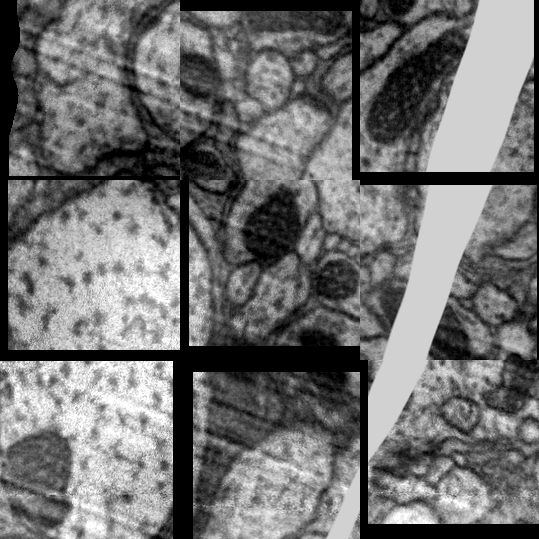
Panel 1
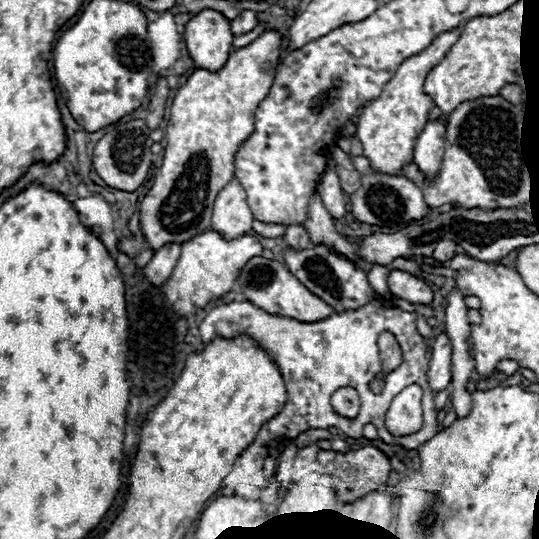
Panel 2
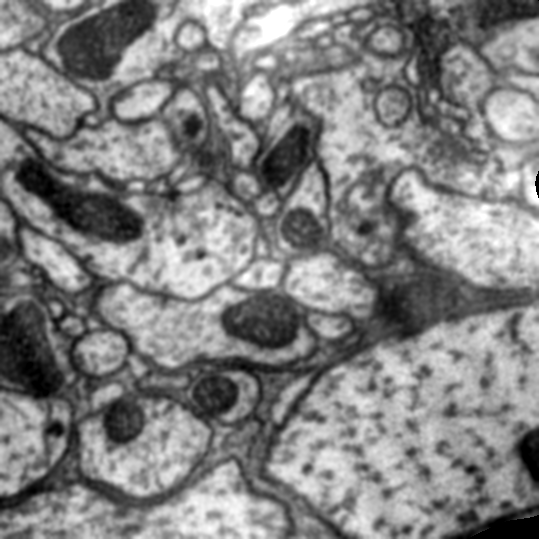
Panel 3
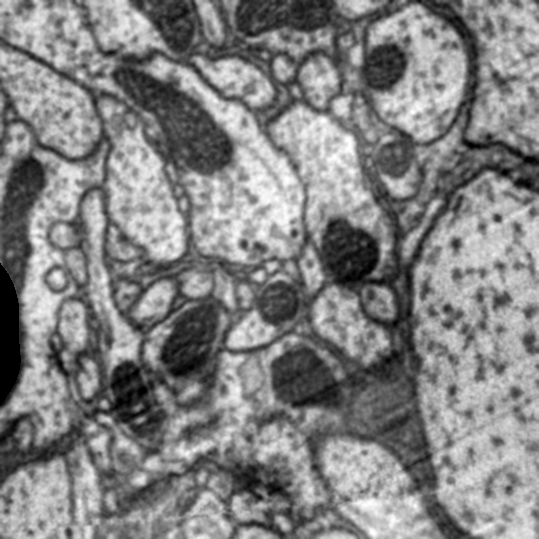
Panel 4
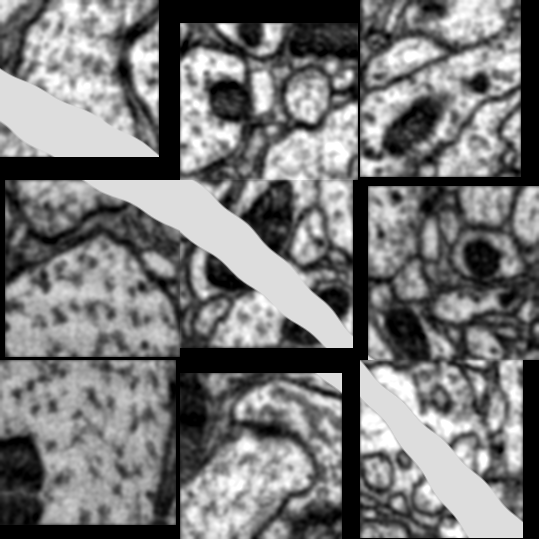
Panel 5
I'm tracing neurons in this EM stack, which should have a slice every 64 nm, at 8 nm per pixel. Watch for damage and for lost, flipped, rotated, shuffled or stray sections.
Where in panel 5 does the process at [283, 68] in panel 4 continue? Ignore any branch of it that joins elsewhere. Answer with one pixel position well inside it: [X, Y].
[344, 81]

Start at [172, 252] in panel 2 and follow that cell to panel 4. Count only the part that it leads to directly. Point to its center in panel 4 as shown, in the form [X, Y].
[378, 301]

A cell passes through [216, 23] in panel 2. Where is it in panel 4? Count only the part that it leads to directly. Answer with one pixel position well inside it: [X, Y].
[320, 79]

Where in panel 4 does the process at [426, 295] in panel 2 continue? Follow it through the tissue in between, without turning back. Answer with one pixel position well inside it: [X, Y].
[155, 303]

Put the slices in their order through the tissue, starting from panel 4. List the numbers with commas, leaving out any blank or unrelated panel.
4, 1, 3, 5, 2

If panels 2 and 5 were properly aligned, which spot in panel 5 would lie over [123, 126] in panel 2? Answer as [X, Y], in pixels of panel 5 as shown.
[218, 172]

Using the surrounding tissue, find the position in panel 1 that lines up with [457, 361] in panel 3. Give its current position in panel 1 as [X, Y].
[155, 403]

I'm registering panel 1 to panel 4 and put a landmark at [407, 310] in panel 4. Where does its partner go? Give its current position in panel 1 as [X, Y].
[212, 298]

